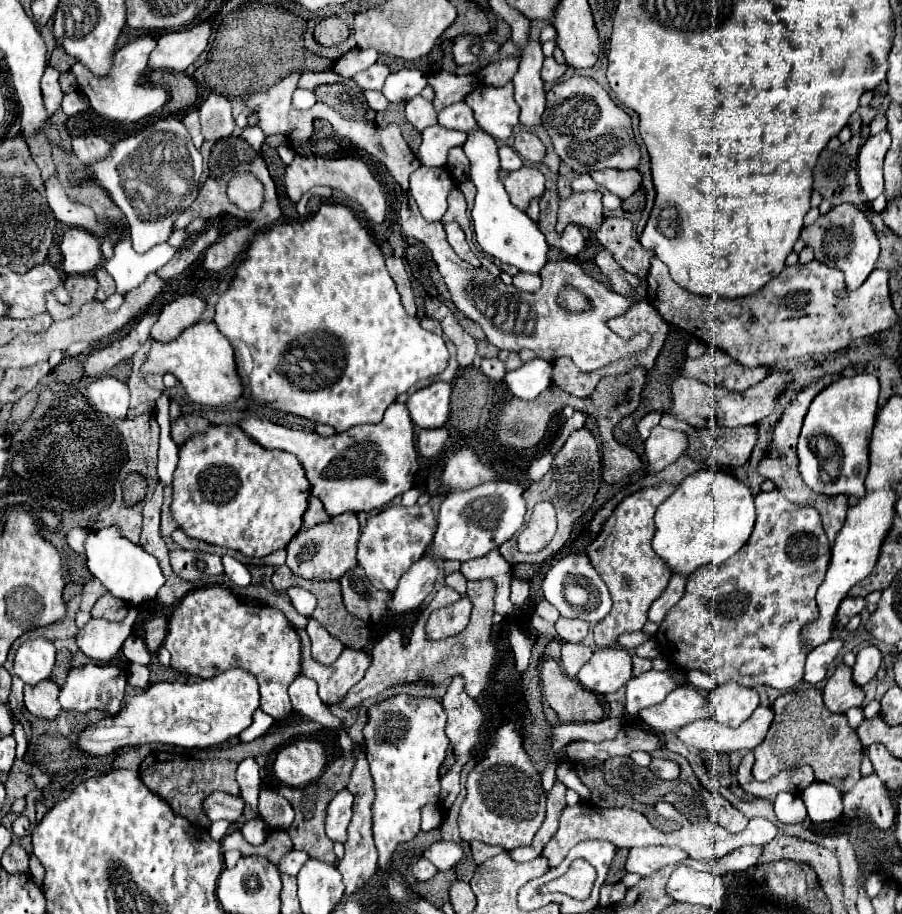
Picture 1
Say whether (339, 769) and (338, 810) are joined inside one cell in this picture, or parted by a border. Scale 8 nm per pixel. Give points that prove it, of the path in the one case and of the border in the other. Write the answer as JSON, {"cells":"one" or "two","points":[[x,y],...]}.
{"cells":"two","points":[[333,843],[326,836],[325,831],[327,807],[338,792],[347,789]]}

